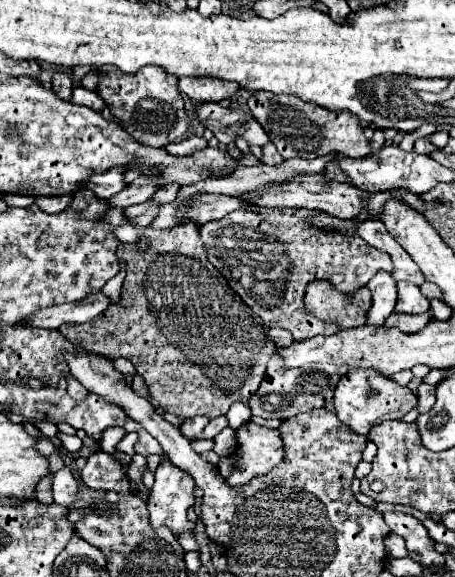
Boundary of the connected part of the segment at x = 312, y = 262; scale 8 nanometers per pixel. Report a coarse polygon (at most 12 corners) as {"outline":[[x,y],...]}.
{"outline":[[241,208],[205,223],[209,261],[265,325],[335,335],[309,283],[353,297],[387,253],[354,220]]}

